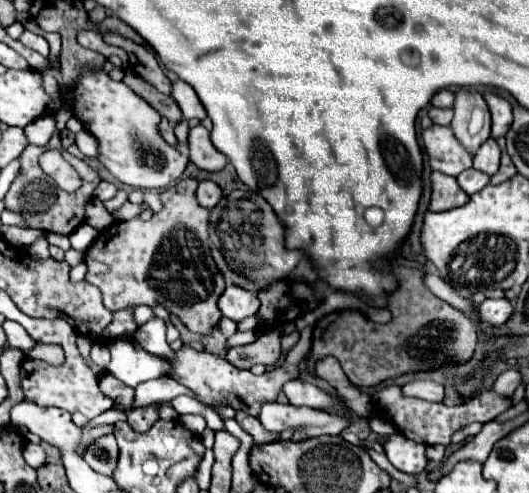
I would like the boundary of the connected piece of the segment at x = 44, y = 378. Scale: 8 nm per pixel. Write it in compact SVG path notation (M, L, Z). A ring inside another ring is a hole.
M22 317L22 319L24 319L22 321L24 327L52 327L56 331L60 331L60 345L64 347L64 355L66 355L66 361L62 365L50 365L46 361L30 361L30 359L26 359L22 363L20 383L22 383L26 399L34 401L40 407L60 407L70 413L80 411L88 417L88 421L92 421L96 415L114 407L114 401L100 391L98 379L94 377L94 373L88 369L88 365L80 357L80 353L76 349L76 333L64 319L54 319L54 321L28 319L28 317Z

